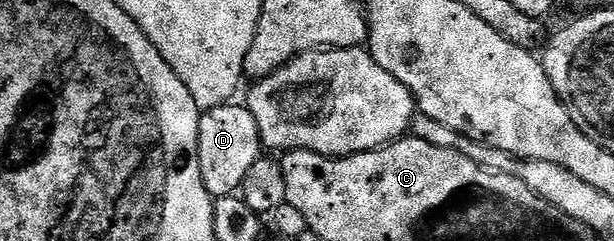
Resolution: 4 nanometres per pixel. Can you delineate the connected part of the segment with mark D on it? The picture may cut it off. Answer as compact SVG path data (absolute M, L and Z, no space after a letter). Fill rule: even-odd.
M224 105L202 112L199 117L199 164L201 181L215 199L234 195L245 181L245 173L261 156L257 121L246 105Z

